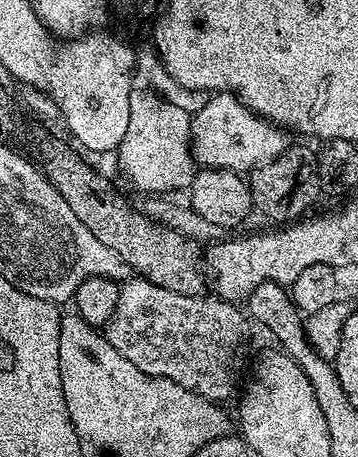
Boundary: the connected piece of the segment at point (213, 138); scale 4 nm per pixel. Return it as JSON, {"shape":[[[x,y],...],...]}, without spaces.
{"shape":[[[215,92],[204,101],[199,111],[191,114],[191,156],[200,167],[212,170],[250,172],[281,156],[289,148],[288,131],[262,119],[231,92]]]}

